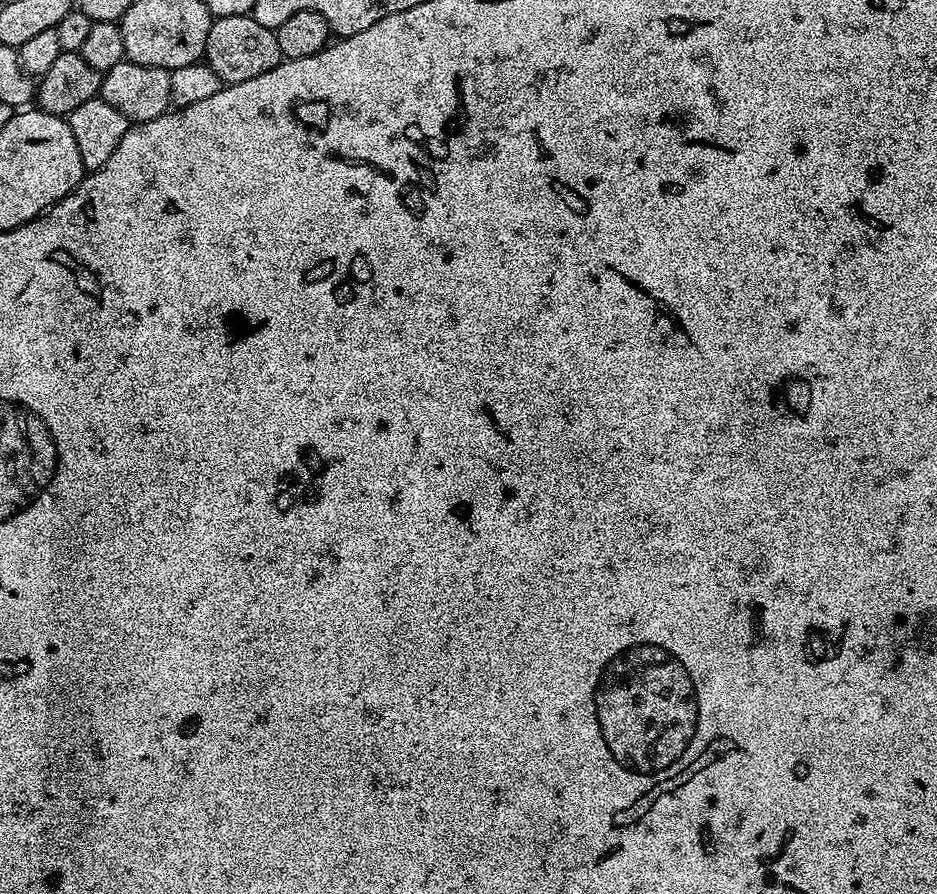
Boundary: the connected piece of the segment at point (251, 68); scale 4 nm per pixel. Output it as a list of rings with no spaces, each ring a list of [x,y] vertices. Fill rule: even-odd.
[[[252,15],[218,16],[210,26],[210,34],[206,34],[206,50],[203,59],[218,74],[225,85],[238,82],[250,82],[250,78],[258,78],[258,74],[266,74],[274,70],[284,60],[282,50],[278,50],[278,38],[273,29],[262,26]]]

